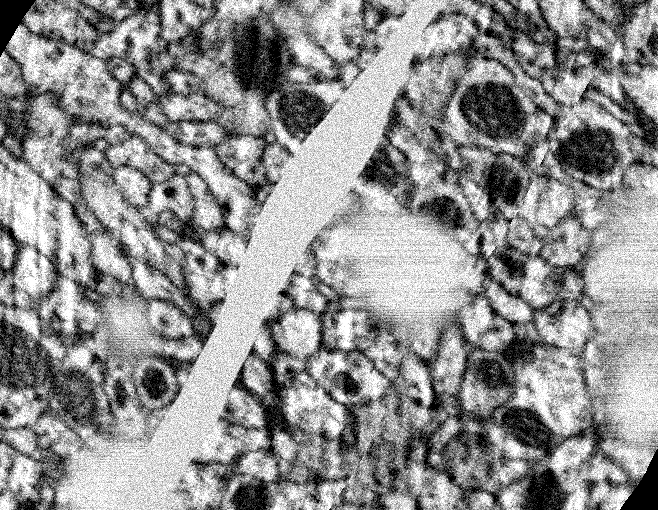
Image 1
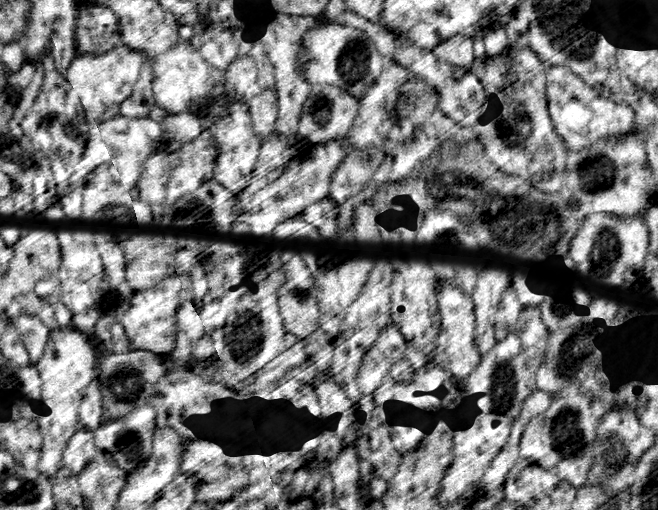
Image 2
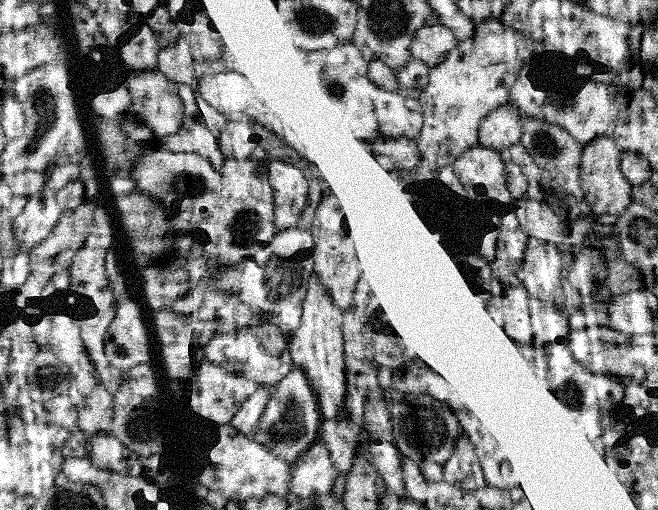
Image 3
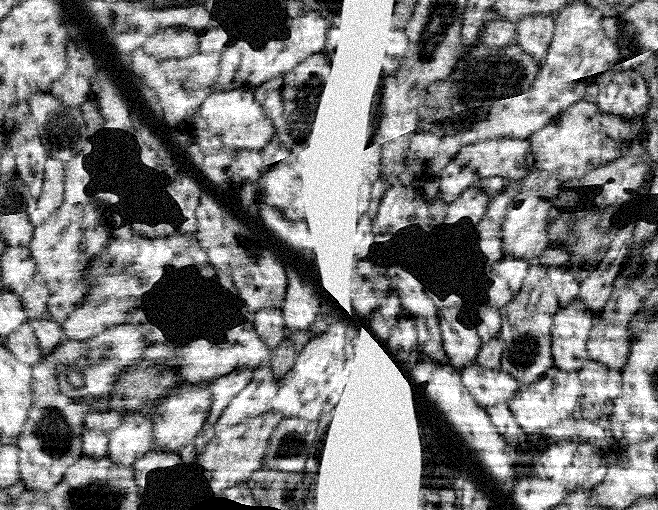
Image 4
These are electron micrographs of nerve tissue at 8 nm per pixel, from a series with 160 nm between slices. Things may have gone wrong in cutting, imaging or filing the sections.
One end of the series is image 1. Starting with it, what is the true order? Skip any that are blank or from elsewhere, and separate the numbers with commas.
1, 2, 3, 4

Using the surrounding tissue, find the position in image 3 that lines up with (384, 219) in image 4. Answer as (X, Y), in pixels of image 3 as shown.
(359, 320)

